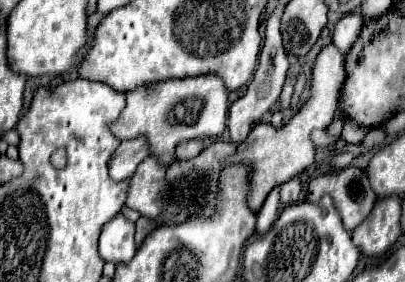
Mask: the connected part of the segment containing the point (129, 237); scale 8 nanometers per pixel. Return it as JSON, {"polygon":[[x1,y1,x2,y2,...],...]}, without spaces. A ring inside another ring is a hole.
{"polygon":[[119,213,101,229,99,255,105,261,127,263,135,255,135,249,137,249,133,241,133,233,135,233,135,225]]}

